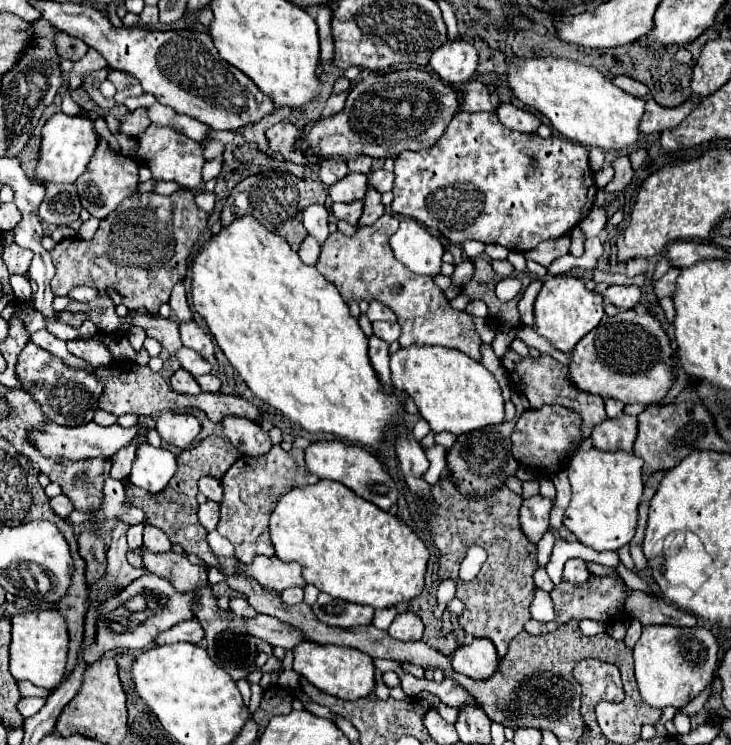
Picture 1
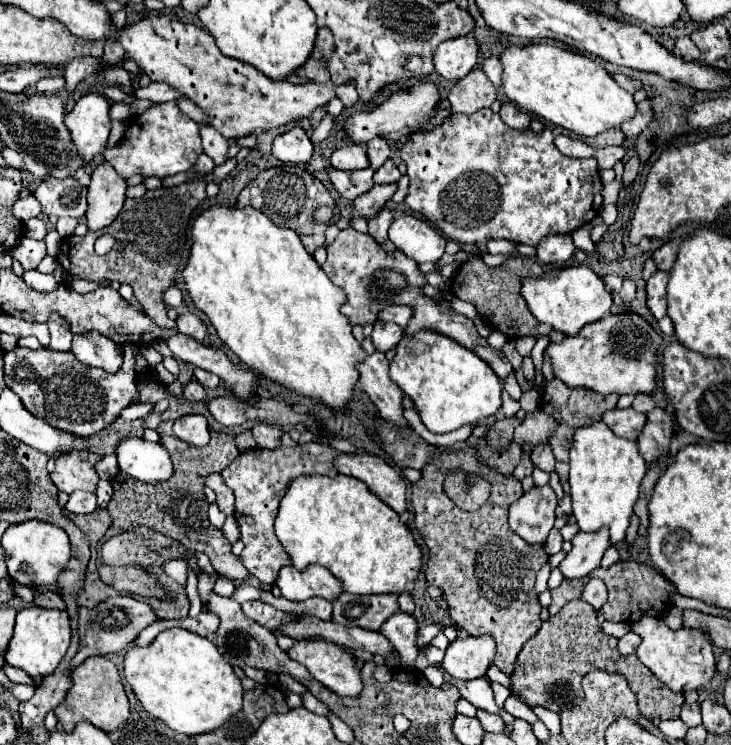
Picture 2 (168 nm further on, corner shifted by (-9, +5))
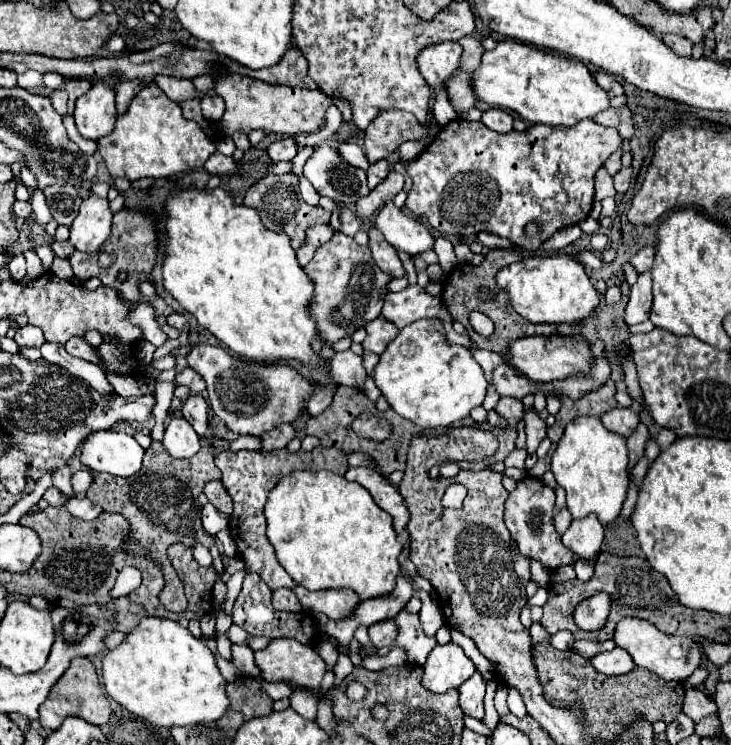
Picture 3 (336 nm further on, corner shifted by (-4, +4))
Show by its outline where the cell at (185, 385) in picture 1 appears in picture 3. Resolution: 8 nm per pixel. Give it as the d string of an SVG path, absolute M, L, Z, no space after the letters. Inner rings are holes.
M193 394L187 398L187 402L181 408L183 418L195 428L195 432L205 438L205 440L213 440L213 432L209 430L209 418L207 418L207 402Z

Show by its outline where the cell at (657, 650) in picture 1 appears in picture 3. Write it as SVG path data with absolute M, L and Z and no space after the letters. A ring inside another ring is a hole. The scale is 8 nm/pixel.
M623 618L615 628L615 644L627 650L637 666L647 668L663 680L685 680L701 664L701 650L691 638L663 634L651 622L645 622L641 618Z

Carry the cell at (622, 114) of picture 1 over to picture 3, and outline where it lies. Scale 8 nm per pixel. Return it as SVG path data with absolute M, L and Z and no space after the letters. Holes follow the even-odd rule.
M501 40L493 50L485 50L481 66L471 72L471 88L477 100L487 106L513 110L523 120L549 126L575 126L583 118L609 108L607 92L599 90L593 74L579 60L539 50L531 44Z

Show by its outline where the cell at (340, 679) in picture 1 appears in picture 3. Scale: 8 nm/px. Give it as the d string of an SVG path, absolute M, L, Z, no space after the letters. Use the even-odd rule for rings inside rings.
M275 638L267 644L267 648L255 652L255 664L259 668L259 678L265 682L287 682L293 688L307 688L307 690L317 690L323 674L327 672L325 662L317 654L313 646L301 644L291 638Z

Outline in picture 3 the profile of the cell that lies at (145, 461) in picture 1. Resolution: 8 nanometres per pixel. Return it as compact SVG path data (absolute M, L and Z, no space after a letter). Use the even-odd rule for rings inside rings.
M103 430L89 434L81 444L81 464L95 472L131 476L141 468L145 450L127 432Z

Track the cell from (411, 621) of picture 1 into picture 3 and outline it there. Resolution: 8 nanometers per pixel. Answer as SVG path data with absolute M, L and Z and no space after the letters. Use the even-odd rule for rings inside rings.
M383 620L369 626L369 640L375 648L393 646L395 638L397 638L397 626L393 620Z

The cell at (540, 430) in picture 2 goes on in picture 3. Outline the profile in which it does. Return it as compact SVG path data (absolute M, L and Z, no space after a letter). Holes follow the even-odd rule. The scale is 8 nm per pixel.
M501 396L499 402L497 402L497 406L495 406L495 412L507 420L509 428L517 428L519 418L523 416L523 404L521 404L521 400L517 400L517 398Z

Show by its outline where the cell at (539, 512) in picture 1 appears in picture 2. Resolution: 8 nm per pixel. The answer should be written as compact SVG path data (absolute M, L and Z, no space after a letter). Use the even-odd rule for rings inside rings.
M550 485L524 493L510 509L510 529L528 543L544 543L554 527L558 499Z

